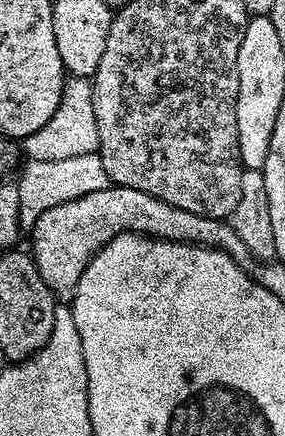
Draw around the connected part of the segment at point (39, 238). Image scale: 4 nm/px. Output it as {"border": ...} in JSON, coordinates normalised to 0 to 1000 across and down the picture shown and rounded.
{"border":[[[382,424],[354,440],[312,440],[270,459],[172,477],[105,525],[105,580],[144,624],[144,642],[207,688],[260,683],[284,624],[323,608],[333,580],[368,560],[428,537],[509,537],[519,546],[575,546],[582,555],[674,555],[695,564],[744,564],[804,585],[835,610],[867,615],[888,594],[874,569],[846,555],[846,541],[807,507],[733,495],[691,495],[691,486],[649,486],[649,477],[607,477],[579,459],[523,450],[523,440],[481,440],[481,431]]]}

